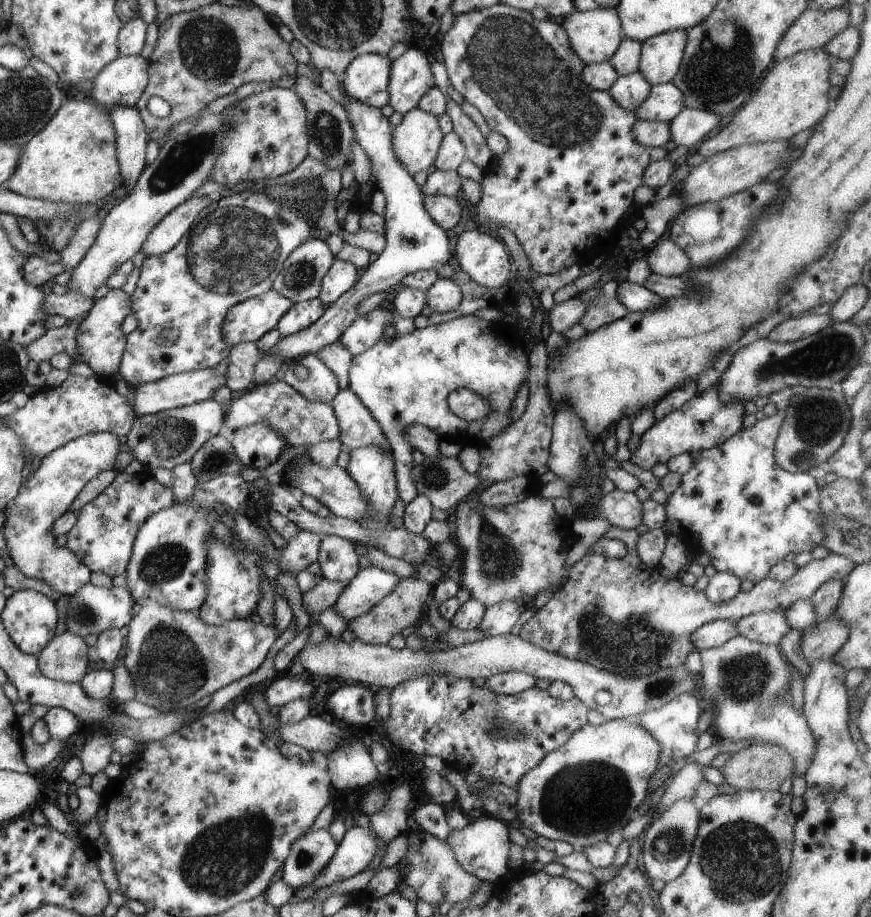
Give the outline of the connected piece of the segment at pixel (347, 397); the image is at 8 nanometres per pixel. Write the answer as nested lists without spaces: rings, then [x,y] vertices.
[[[350,387],[340,389],[329,404],[340,423],[339,439],[345,450],[360,447],[389,448],[382,427]]]

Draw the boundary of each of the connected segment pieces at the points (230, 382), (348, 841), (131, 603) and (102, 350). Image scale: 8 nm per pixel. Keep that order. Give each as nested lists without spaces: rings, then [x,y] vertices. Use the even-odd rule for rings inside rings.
[[[255,341],[238,343],[229,352],[229,363],[225,373],[225,385],[235,394],[239,395],[254,386],[253,376],[256,363],[255,357],[264,355]]]
[[[355,824],[353,828],[346,831],[345,837],[325,869],[320,871],[311,883],[297,888],[293,896],[300,900],[312,899],[312,896],[321,888],[346,880],[366,870],[366,866],[370,864],[376,851],[377,838],[372,828],[359,827]]]
[[[88,581],[76,593],[69,596],[68,606],[66,606],[66,617],[64,618],[65,630],[84,639],[92,632],[95,635],[99,635],[106,629],[120,629],[129,624],[132,617],[136,616],[137,611],[141,607],[126,588],[114,585],[108,588],[95,586],[92,585],[91,581]]]
[[[121,289],[109,290],[106,296],[95,299],[87,317],[79,324],[77,330],[77,354],[82,357],[98,376],[109,376],[119,372],[121,358],[127,343],[127,335],[123,333],[123,320],[132,313],[132,299]]]

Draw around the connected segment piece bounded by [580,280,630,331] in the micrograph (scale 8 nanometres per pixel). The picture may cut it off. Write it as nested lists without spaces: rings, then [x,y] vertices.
[[[610,280],[601,287],[598,296],[588,302],[587,311],[580,322],[586,330],[596,330],[629,315],[630,311],[618,300],[618,285],[619,283]]]

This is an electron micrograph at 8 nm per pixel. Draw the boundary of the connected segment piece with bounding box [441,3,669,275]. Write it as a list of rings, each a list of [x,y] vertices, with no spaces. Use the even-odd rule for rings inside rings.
[[[496,3],[483,9],[472,9],[467,13],[455,15],[452,27],[441,39],[441,48],[451,82],[450,86],[458,90],[466,101],[473,104],[482,113],[492,131],[504,135],[509,142],[508,150],[494,159],[479,182],[481,196],[470,209],[472,220],[479,225],[479,228],[487,229],[489,227],[492,235],[500,230],[512,231],[520,246],[525,250],[531,269],[538,275],[556,274],[572,264],[578,264],[582,267],[602,254],[608,258],[616,255],[623,243],[617,232],[618,226],[624,212],[635,202],[634,190],[642,185],[642,175],[646,167],[651,162],[667,158],[669,152],[663,147],[645,147],[636,142],[631,133],[632,125],[638,120],[635,111],[624,110],[619,104],[616,104],[608,91],[595,91],[583,81],[582,71],[586,64],[574,52],[565,28],[552,20],[536,19],[531,12]]]

